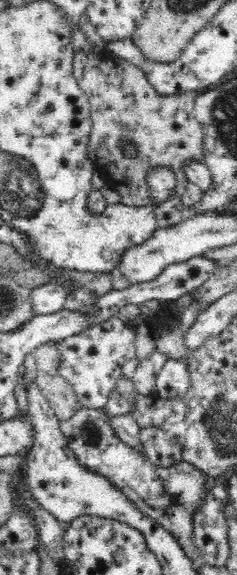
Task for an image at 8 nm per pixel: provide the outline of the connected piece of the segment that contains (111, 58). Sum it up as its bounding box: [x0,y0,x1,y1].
[72,50,205,228]

